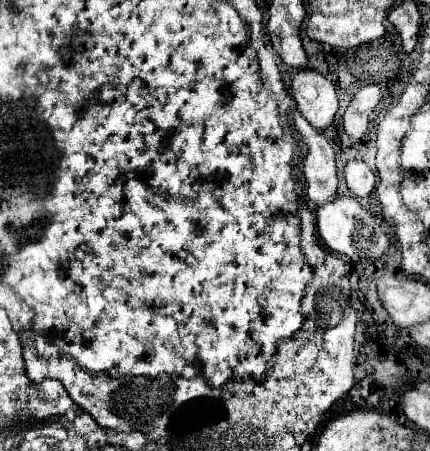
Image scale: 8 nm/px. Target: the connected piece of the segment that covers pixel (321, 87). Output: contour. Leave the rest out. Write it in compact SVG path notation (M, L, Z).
M296 69L290 83L296 109L316 129L326 129L338 111L334 83L314 69Z

